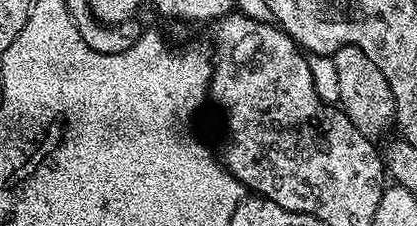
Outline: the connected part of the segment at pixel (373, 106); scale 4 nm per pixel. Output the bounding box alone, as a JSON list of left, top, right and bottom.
[331,45,397,139]

